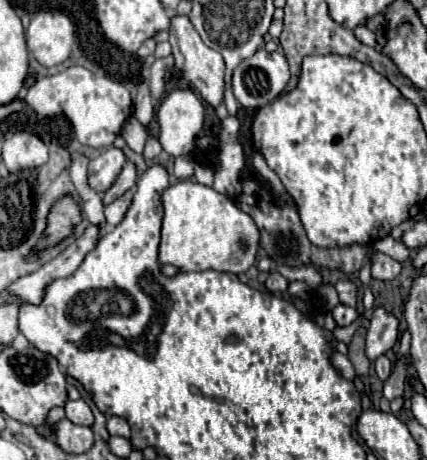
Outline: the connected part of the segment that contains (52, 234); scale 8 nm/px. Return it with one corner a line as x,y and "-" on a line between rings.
69,196
61,198
49,214
45,244
55,244
55,242
67,238
79,220
81,220
81,208

